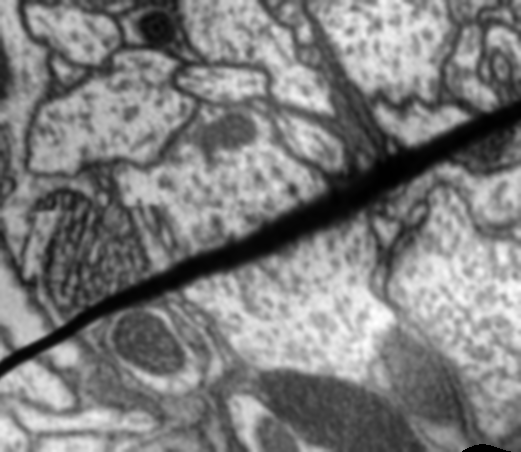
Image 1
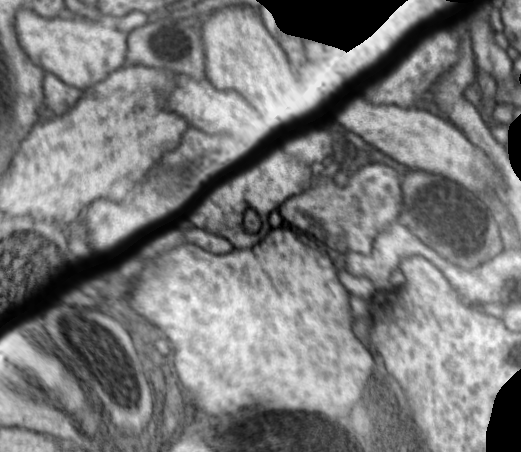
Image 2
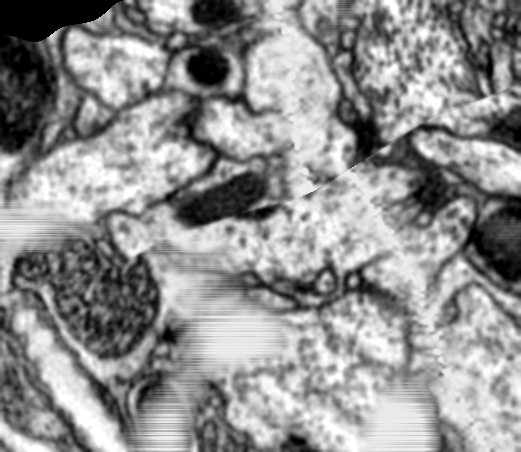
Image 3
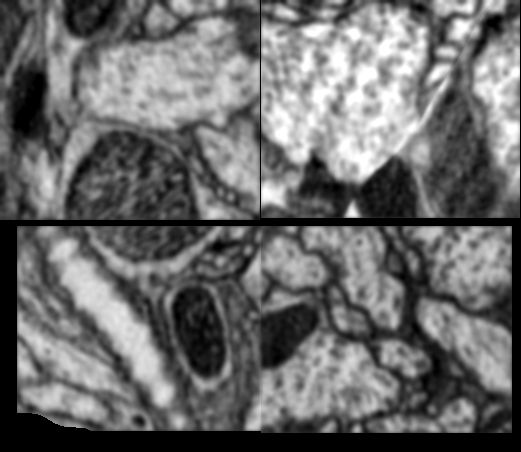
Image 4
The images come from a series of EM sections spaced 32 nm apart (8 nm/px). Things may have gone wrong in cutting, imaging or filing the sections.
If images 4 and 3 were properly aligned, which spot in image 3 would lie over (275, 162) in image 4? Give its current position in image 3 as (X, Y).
(245, 449)

